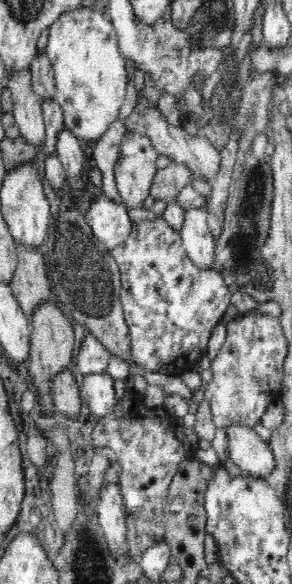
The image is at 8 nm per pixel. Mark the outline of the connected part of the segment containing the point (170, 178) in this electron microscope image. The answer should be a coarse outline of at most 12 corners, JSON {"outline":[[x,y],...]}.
{"outline":[[172,162],[155,172],[149,195],[177,196],[194,173]]}

